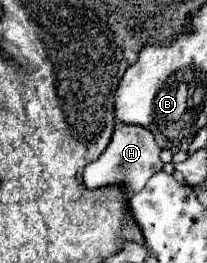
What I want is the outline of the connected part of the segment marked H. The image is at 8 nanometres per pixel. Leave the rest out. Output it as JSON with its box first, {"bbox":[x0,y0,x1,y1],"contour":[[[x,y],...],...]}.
{"bbox":[84,121,162,197],"contour":[[[120,121],[114,127],[114,135],[110,145],[106,147],[106,151],[92,163],[86,165],[84,169],[84,183],[88,189],[96,189],[96,187],[104,187],[104,185],[112,185],[118,183],[126,189],[128,197],[136,195],[146,181],[158,173],[162,169],[162,159],[160,159],[160,147],[154,141],[154,135],[148,129],[142,129],[140,125],[122,125]]]}

